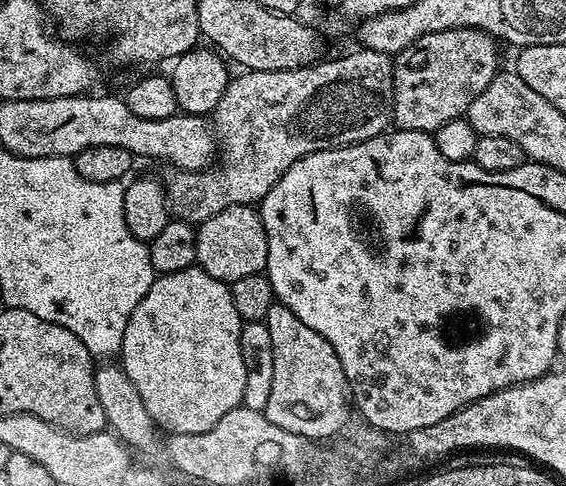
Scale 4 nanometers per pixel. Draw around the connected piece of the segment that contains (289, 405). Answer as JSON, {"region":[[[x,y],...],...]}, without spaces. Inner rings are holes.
{"region":[[[276,304],[268,308],[265,323],[272,335],[272,392],[264,411],[266,418],[276,428],[305,438],[323,440],[337,435],[351,421],[350,410],[352,414],[350,381],[344,376],[340,356],[336,356],[332,344],[320,332],[312,332],[286,306]]]}

